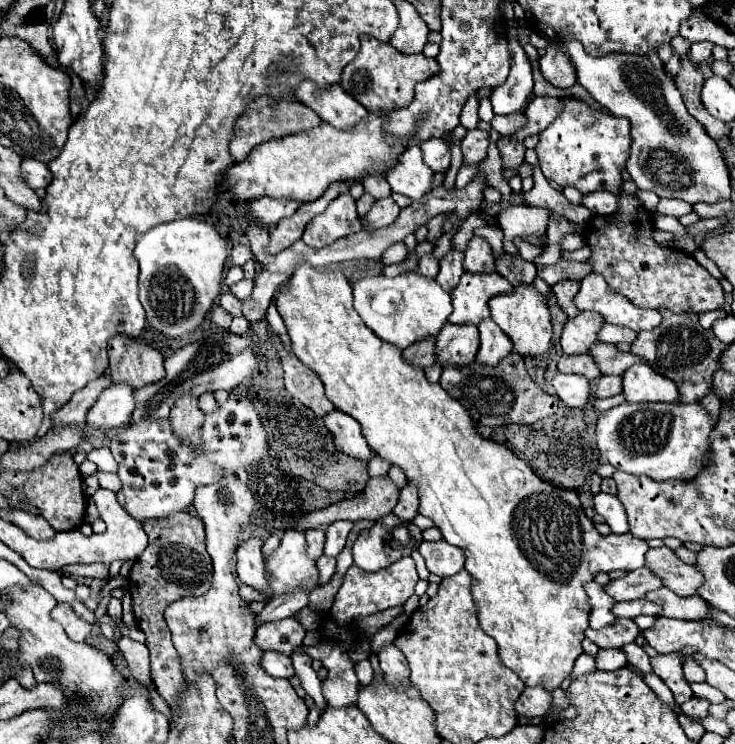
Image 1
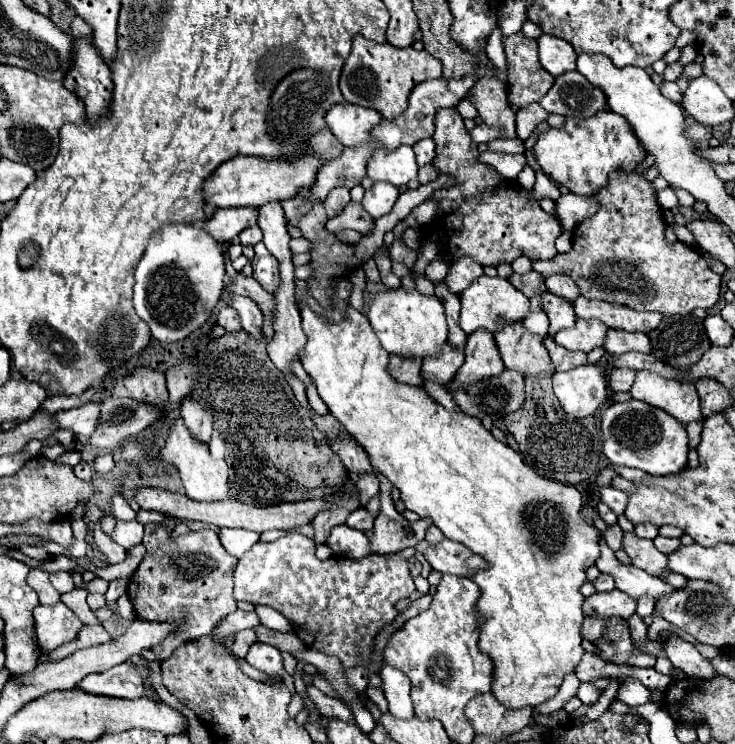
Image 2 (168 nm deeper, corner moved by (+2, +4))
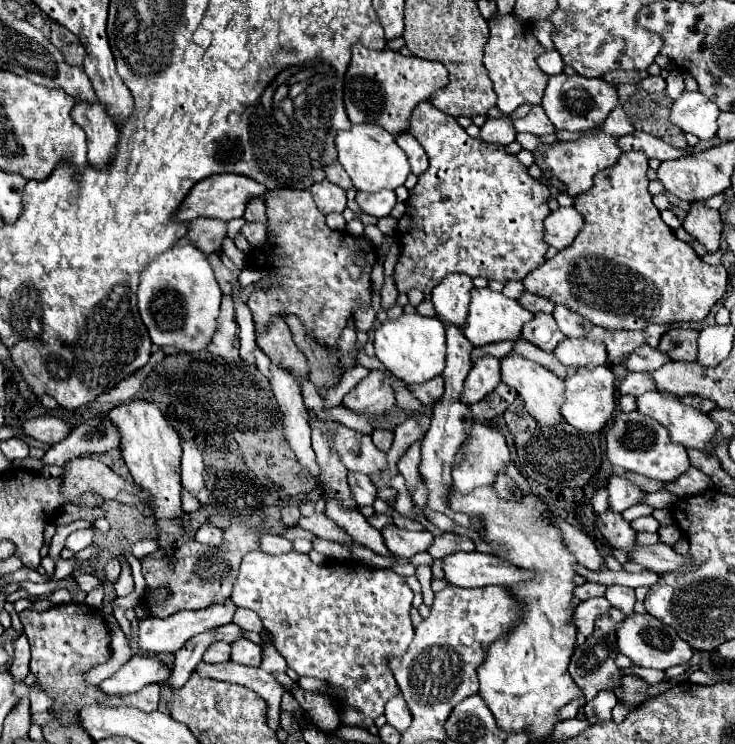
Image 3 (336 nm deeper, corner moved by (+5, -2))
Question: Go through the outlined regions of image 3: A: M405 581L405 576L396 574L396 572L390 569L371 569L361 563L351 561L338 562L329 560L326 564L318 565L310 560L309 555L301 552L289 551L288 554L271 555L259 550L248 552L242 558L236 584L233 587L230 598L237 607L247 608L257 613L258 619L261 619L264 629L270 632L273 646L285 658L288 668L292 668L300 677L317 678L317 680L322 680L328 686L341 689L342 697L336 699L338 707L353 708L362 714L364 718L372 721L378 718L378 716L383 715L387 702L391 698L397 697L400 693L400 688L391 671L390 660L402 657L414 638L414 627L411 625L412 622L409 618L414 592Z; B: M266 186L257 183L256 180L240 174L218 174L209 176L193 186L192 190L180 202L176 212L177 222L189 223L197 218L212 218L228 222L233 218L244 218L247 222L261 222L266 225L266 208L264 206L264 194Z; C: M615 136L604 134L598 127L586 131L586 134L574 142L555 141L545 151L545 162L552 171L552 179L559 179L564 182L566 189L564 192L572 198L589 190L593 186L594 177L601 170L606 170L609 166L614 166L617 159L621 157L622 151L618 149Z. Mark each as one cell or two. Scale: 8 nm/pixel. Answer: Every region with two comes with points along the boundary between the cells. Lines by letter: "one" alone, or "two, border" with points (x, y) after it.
A: one
B: two, border (263, 197), (252, 197), (246, 203), (242, 216)
C: one

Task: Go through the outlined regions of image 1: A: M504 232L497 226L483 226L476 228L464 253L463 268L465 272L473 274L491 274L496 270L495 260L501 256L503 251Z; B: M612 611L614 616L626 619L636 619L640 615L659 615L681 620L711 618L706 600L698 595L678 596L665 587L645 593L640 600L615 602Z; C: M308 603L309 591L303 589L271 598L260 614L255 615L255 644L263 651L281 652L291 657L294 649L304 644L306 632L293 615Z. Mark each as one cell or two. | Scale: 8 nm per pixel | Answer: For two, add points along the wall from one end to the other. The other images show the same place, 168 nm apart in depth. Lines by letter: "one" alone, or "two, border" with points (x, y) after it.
A: two, border (473, 236), (475, 234), (481, 236), (487, 242), (495, 259)
B: two, border (643, 598), (645, 597), (655, 603), (661, 609), (659, 614)
C: two, border (292, 616), (289, 615), (257, 625)

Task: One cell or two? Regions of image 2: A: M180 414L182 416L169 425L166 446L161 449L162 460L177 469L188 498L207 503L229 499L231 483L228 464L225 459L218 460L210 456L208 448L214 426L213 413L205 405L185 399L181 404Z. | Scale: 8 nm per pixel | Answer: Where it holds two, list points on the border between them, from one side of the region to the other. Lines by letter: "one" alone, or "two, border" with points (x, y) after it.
A: two, border (182, 416), (181, 418), (185, 425), (199, 439), (207, 443)

